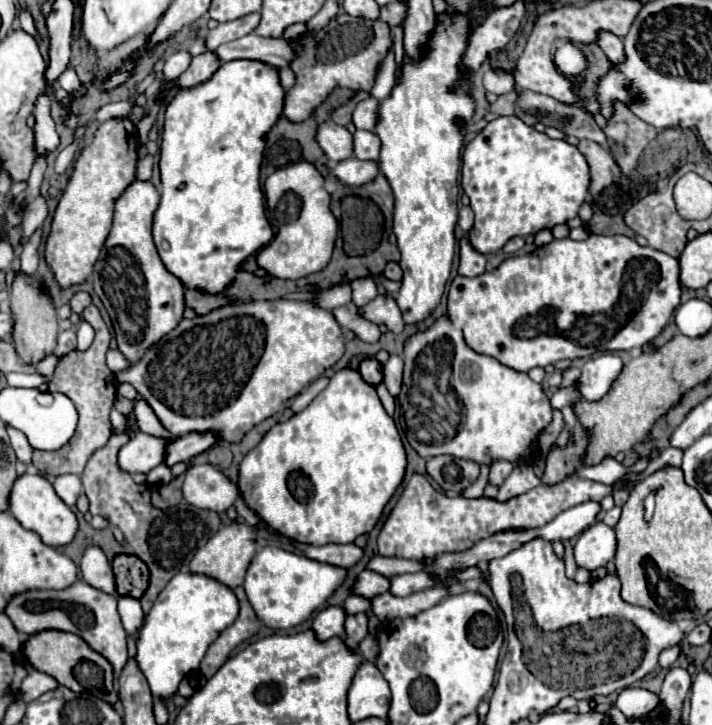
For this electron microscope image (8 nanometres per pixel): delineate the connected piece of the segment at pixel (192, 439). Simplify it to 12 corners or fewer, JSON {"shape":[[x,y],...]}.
{"shape":[[213,431],[189,433],[167,445],[165,463],[189,461],[213,447]]}

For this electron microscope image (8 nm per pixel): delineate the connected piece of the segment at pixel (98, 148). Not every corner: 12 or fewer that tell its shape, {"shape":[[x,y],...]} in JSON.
{"shape":[[131,119],[99,125],[45,241],[61,289],[85,283],[135,177]]}

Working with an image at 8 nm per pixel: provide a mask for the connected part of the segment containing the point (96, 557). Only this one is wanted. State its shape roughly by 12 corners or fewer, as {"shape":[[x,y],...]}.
{"shape":[[89,545],[81,559],[83,579],[111,595],[115,579],[105,553]]}

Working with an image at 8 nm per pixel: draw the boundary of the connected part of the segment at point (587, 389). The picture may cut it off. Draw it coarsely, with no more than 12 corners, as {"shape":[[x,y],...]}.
{"shape":[[611,353],[589,359],[579,377],[581,395],[598,401],[621,373]]}

